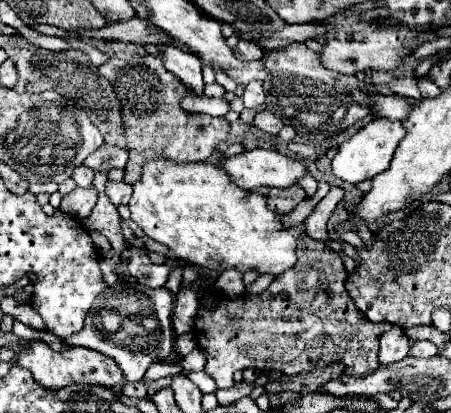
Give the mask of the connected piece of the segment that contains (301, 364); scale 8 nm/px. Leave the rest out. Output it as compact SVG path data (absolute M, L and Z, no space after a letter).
M307 238L299 244L299 260L295 268L287 270L279 280L273 280L267 292L259 296L237 296L237 298L221 298L211 308L199 308L199 316L195 320L195 336L197 344L209 352L205 372L215 380L217 388L231 388L233 374L237 370L255 368L261 372L283 372L283 374L299 374L313 372L315 368L325 368L329 364L343 364L343 374L363 378L363 368L377 368L377 352L379 352L379 336L387 332L389 324L371 324L357 308L351 304L351 296L345 290L347 272L339 254L329 250L323 242Z

